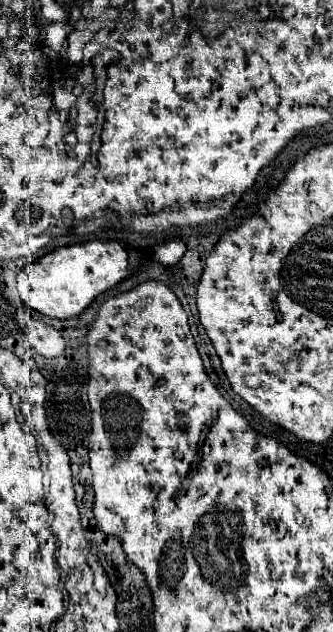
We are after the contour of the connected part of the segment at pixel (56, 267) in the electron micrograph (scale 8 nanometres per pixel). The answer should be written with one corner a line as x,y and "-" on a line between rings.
86,241
58,247
38,261
26,265
18,275
18,291
24,303
48,317
68,319
80,315
96,295
112,289
124,277
132,275
130,251
118,241

